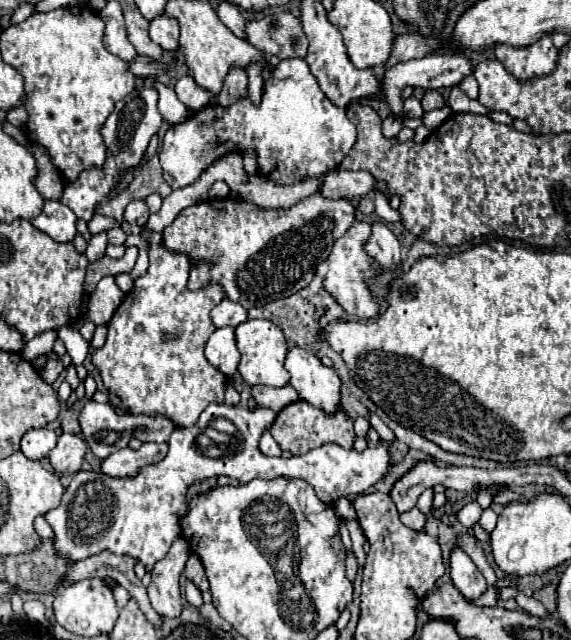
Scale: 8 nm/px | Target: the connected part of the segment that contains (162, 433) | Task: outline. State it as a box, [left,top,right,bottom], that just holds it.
[80,401,176,459]

